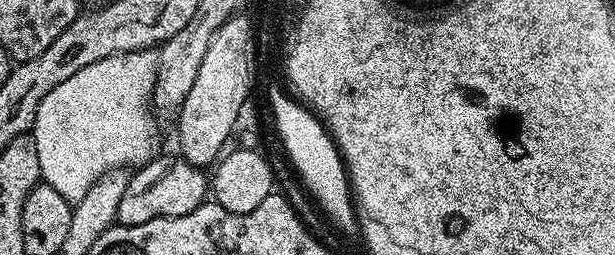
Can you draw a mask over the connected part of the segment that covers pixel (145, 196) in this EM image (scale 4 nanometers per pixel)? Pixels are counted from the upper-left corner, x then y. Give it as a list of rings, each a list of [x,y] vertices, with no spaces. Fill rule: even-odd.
[[[175,153],[153,159],[144,162],[136,170],[140,171],[128,178],[125,197],[121,197],[121,205],[117,207],[117,220],[124,227],[193,213],[193,209],[200,207],[208,198],[209,179],[204,168],[195,167],[189,160]]]

